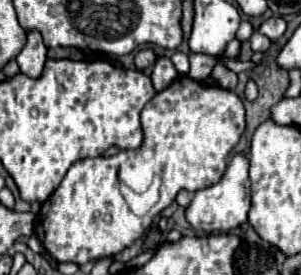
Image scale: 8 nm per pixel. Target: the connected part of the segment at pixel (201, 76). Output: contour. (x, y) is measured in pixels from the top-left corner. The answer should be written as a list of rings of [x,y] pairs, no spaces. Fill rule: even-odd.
[[[190,53],[189,62],[190,69],[187,74],[189,78],[202,82],[210,76],[216,63],[216,58],[203,53]]]

